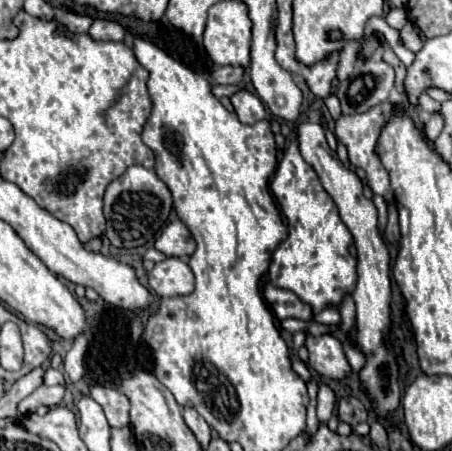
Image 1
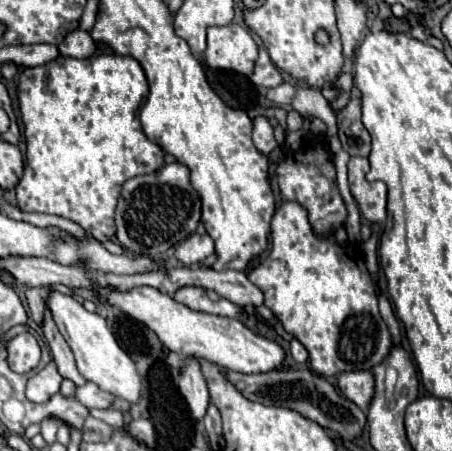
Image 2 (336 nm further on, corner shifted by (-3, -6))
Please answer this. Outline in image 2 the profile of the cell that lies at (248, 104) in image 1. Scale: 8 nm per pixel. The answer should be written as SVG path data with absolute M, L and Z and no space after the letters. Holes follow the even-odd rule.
M265 116L253 118L253 142L263 154L271 154L271 150L277 148L277 142L273 138L273 126Z

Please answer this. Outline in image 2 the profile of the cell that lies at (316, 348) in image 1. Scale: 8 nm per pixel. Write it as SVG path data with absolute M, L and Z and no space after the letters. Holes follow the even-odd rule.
M367 370L361 372L343 372L337 376L339 390L353 400L359 408L369 406L369 396L373 396L373 374Z

